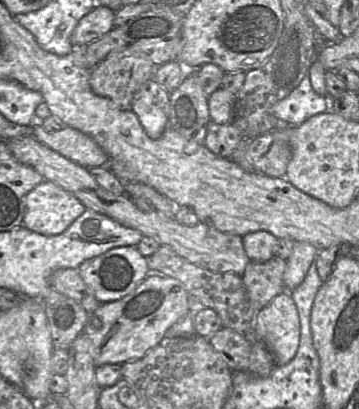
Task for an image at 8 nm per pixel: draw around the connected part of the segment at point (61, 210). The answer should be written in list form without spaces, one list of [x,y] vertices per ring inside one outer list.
[[[43,179],[25,196],[22,226],[42,235],[58,235],[85,210],[73,194]]]

